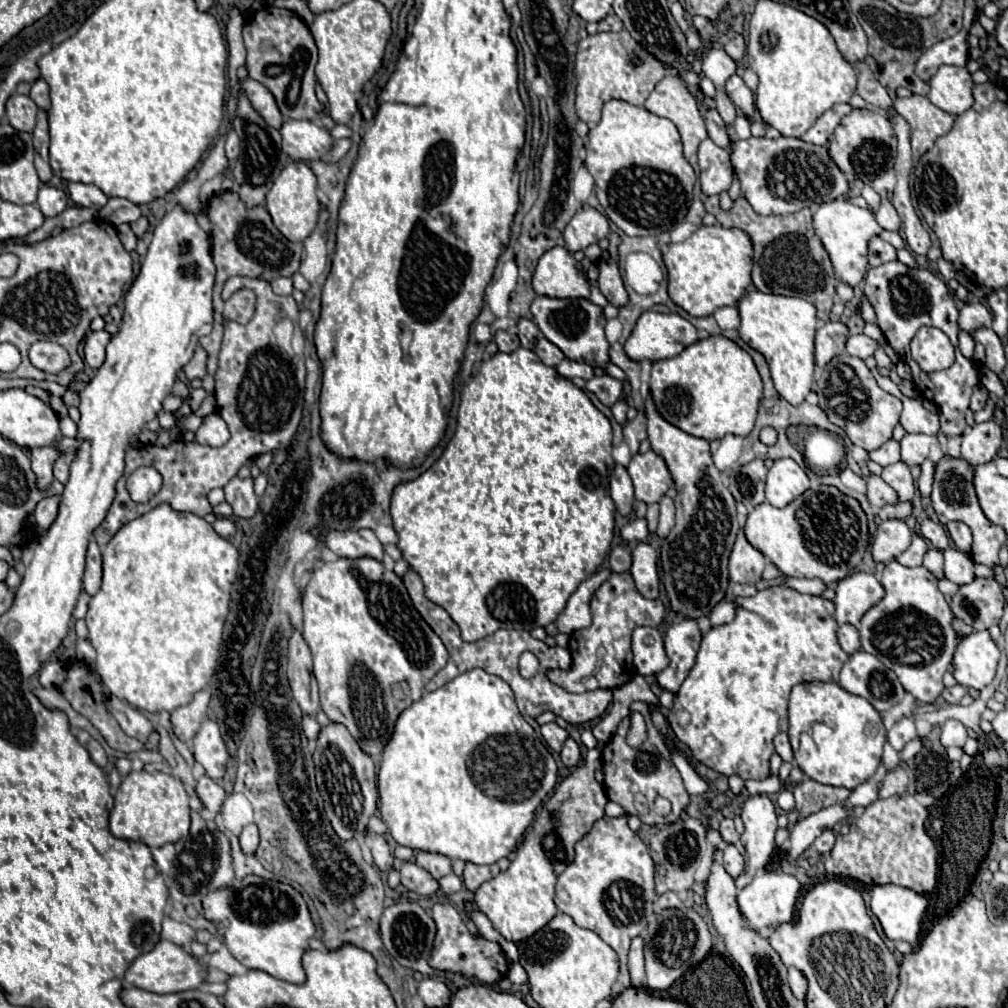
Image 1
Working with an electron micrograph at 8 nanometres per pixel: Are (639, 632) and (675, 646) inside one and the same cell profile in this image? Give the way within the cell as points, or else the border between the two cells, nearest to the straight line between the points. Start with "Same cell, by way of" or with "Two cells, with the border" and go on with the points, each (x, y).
Two cells, with the border (656, 675), (660, 671), (666, 669), (666, 667), (668, 667), (669, 665), (669, 657), (667, 656), (663, 640), (664, 633)

